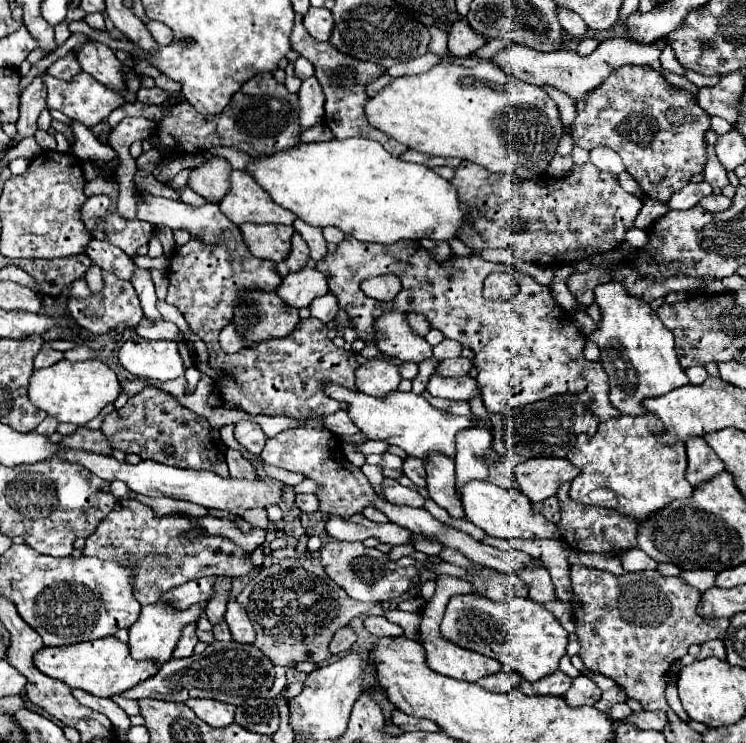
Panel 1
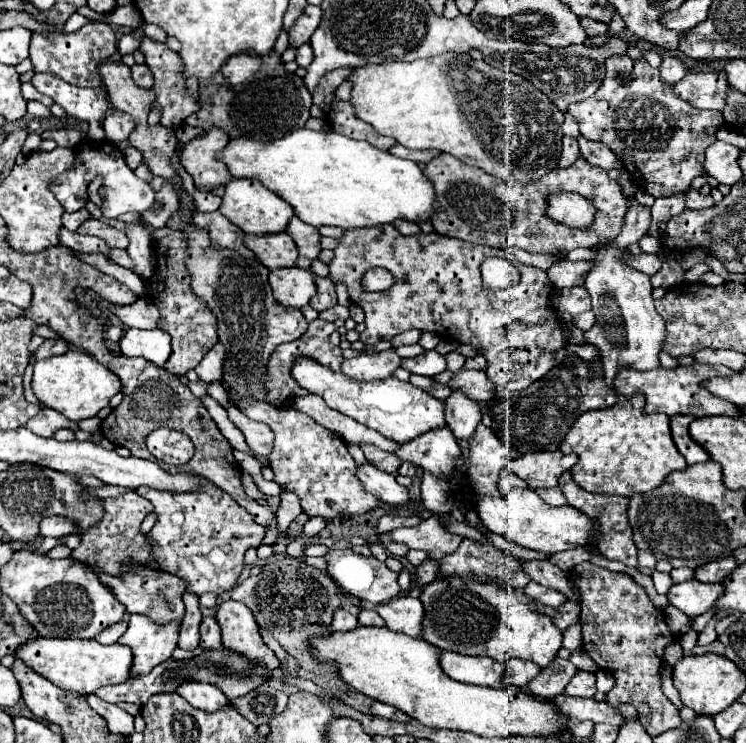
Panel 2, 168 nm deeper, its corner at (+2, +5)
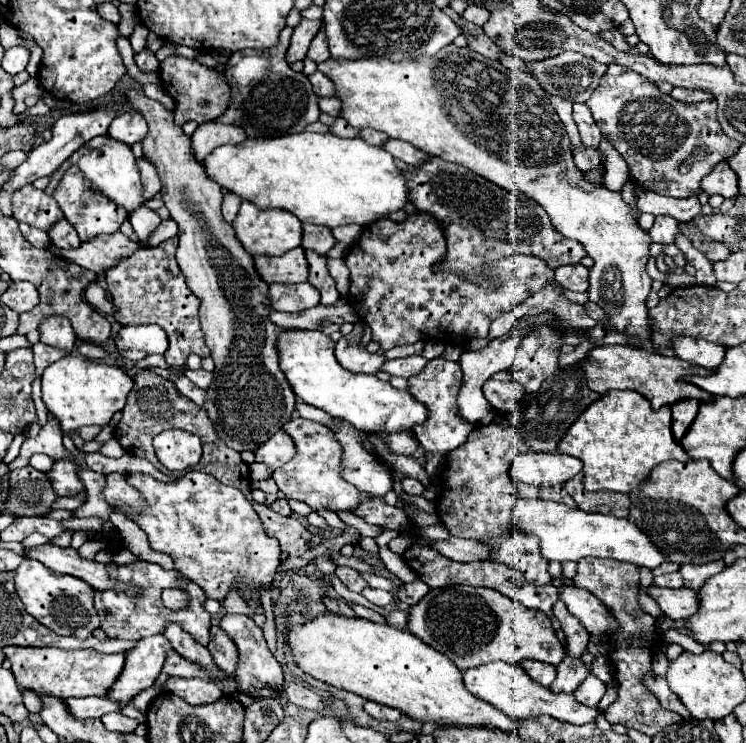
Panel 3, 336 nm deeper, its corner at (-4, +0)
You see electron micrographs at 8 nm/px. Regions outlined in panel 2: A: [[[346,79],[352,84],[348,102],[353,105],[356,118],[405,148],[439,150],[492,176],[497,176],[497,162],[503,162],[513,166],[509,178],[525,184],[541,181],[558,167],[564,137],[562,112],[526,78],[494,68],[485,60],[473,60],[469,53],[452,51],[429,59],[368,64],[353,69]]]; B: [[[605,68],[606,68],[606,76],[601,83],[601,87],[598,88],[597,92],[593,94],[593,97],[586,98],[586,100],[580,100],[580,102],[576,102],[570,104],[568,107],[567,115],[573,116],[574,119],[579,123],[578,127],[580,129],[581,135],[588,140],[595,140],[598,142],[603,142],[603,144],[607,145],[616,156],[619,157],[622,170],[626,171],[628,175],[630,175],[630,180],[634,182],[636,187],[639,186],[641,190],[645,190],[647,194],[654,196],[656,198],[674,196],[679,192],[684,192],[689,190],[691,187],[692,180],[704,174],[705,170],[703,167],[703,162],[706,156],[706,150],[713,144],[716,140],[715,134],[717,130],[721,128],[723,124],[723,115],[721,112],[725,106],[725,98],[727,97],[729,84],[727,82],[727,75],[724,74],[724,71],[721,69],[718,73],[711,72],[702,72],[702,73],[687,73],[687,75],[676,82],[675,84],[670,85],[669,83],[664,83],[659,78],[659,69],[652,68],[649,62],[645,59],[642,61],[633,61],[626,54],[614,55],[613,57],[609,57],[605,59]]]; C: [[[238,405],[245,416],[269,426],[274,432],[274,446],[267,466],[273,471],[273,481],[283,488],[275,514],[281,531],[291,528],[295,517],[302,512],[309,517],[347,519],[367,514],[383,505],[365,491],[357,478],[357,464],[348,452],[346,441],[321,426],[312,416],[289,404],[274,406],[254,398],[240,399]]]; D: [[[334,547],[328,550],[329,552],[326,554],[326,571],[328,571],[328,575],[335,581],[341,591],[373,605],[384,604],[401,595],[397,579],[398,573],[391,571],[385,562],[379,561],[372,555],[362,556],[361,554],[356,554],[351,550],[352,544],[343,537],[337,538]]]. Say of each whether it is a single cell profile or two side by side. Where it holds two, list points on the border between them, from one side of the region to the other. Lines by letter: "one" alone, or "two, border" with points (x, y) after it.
A: one
B: two, border (672, 85), (672, 89), (690, 105), (700, 109), (717, 109), (720, 112)
C: two, border (283, 490), (292, 491), (297, 496), (303, 511)
D: one

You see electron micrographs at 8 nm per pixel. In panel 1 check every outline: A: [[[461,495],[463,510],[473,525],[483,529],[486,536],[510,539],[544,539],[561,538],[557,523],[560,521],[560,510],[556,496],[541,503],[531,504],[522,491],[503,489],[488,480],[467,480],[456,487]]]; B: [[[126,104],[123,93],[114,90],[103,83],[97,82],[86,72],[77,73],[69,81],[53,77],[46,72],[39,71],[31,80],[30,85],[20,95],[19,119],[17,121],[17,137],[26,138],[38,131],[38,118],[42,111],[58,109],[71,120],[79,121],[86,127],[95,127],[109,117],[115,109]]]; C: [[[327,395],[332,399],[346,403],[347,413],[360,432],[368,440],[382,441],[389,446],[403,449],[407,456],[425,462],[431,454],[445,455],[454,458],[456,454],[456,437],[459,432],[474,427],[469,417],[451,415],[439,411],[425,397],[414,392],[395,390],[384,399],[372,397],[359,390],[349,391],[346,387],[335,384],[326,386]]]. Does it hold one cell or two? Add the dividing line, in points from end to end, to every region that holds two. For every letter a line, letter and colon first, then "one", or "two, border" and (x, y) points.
A: two, border (532, 504), (531, 508), (535, 512), (540, 513), (549, 522), (555, 524)
B: two, border (46, 74), (43, 77), (43, 86), (46, 89), (46, 107)
C: one

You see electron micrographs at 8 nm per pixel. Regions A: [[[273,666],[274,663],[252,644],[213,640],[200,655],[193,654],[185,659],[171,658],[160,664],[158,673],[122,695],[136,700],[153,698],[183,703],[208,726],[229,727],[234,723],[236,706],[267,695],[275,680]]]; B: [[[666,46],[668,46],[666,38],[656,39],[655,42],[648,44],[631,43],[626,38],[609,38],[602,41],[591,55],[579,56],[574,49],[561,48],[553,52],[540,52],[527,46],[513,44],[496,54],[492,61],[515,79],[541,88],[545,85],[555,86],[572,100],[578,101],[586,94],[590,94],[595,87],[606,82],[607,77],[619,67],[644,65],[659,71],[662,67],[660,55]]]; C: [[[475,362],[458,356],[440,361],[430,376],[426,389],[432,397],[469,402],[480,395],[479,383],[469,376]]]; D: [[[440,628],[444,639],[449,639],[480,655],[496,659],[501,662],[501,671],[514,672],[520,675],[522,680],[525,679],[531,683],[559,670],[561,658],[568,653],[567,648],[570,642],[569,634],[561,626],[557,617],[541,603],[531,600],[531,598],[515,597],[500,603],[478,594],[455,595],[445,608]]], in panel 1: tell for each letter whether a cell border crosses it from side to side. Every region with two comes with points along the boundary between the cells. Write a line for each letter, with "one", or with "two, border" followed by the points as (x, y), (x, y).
A: two, border (183, 703), (189, 697), (198, 697), (220, 700), (235, 706)
B: one
C: two, border (438, 368), (437, 370), (441, 374), (447, 376), (468, 375)
D: one

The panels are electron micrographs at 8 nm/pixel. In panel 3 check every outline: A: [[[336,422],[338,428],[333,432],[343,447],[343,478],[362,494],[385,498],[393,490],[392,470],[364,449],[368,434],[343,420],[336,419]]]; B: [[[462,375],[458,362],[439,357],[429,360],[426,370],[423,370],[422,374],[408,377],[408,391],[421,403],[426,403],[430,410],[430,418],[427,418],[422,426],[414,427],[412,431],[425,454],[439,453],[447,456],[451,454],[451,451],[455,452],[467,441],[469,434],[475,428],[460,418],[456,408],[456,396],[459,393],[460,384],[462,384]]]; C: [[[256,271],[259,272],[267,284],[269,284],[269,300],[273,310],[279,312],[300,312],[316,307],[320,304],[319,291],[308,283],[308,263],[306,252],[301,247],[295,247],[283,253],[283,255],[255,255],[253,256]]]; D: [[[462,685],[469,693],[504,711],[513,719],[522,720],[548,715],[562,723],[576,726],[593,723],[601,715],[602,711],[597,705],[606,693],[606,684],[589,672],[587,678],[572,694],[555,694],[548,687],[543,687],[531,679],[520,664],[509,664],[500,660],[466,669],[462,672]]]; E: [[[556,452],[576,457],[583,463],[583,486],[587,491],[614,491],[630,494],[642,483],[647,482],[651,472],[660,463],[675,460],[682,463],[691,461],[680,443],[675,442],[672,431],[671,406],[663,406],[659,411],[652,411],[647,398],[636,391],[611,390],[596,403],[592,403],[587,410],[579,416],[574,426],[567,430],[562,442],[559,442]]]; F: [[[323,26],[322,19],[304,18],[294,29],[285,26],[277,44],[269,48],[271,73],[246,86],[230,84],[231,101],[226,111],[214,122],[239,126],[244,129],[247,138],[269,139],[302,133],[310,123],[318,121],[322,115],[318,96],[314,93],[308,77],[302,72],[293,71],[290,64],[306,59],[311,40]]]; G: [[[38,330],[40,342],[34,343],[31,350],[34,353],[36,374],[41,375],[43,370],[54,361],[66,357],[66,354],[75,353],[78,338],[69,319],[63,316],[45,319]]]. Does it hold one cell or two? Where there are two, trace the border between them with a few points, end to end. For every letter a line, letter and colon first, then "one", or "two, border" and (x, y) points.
A: one
B: one
C: two, border (307, 281), (275, 282), (269, 284)
D: two, border (571, 694), (579, 702), (588, 706), (596, 706)
E: one
F: two, border (294, 29), (285, 55), (286, 60), (290, 63)
G: two, border (39, 343), (49, 344), (62, 349), (66, 353)

